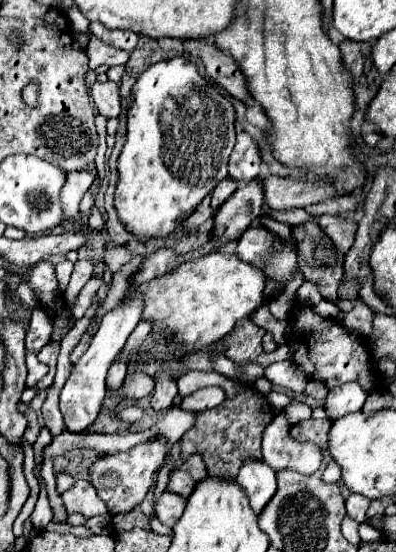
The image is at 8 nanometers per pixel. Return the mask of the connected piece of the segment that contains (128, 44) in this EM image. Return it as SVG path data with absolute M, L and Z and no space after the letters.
M93 21L89 25L89 31L99 37L103 43L107 45L113 45L117 49L123 49L123 51L133 51L133 47L137 45L137 39L139 35L133 33L133 31L121 31L121 29L107 29L105 25L101 25L99 21Z

